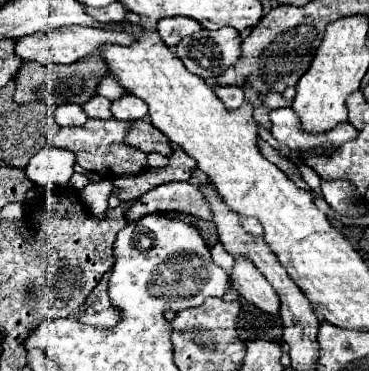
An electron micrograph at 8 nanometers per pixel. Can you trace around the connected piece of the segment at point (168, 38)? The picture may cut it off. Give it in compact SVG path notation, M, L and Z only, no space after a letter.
M171 16L171 18L161 18L157 22L157 32L163 38L163 42L167 46L177 46L181 42L181 38L193 34L201 30L199 22L193 22L191 18L181 18L181 16Z

